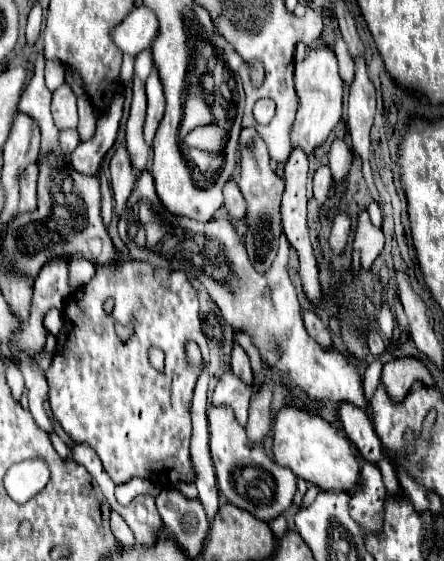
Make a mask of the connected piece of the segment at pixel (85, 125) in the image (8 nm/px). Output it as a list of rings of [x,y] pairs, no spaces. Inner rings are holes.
[[[85,98],[77,100],[79,106],[79,126],[77,132],[81,136],[81,140],[89,140],[95,134],[95,118],[91,114],[91,102]]]

